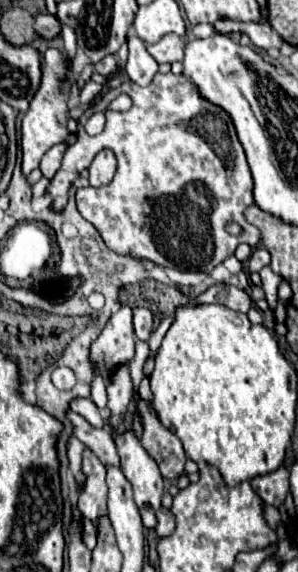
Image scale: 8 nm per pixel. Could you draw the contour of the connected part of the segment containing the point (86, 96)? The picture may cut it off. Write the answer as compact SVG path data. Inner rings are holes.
M89 81L79 93L81 102L89 103L94 98L94 94L100 93L101 89L102 85Z

